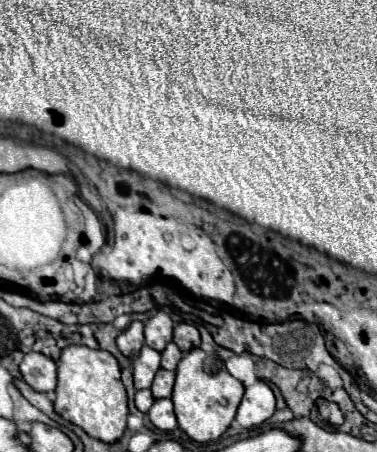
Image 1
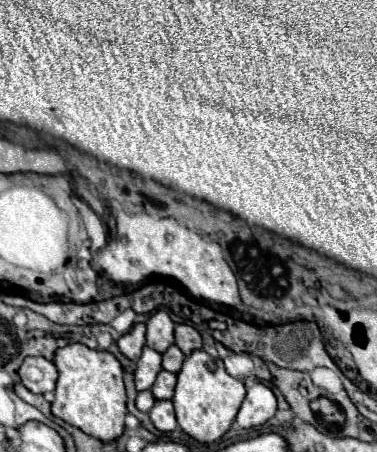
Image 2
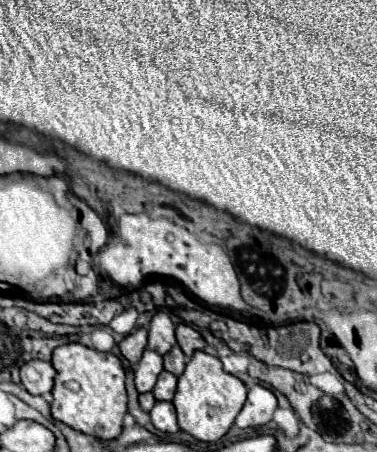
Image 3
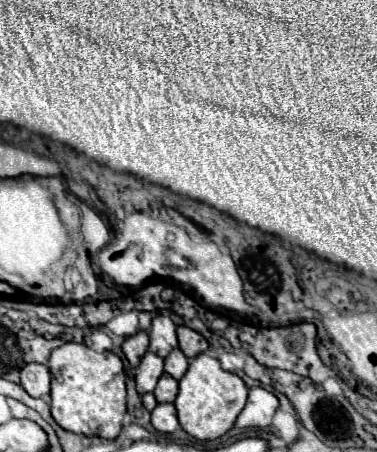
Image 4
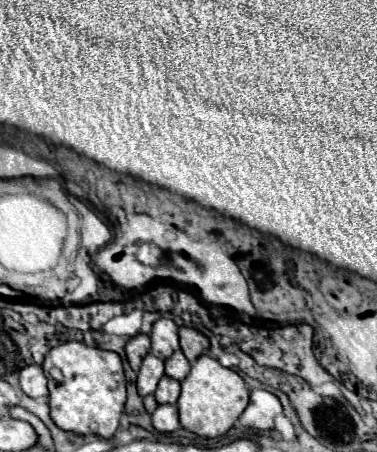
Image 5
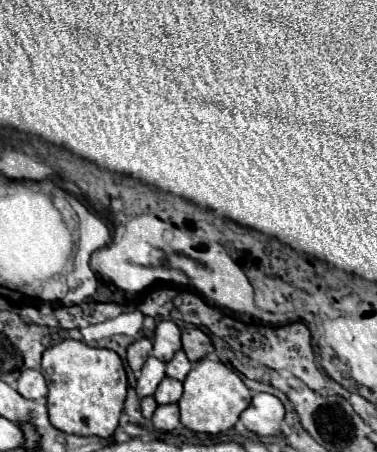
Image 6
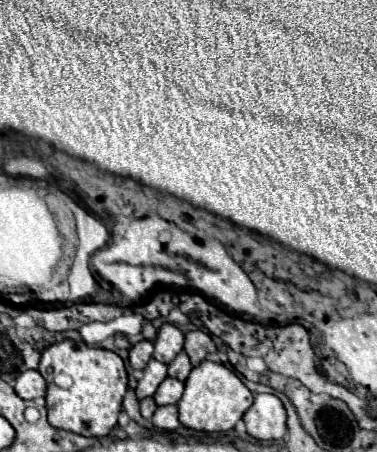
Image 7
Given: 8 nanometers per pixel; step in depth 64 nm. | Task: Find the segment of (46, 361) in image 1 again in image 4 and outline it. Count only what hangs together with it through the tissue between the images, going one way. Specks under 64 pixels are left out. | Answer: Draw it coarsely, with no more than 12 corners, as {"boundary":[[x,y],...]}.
{"boundary":[[26,364],[22,388],[34,398],[50,392],[50,372],[44,364]]}

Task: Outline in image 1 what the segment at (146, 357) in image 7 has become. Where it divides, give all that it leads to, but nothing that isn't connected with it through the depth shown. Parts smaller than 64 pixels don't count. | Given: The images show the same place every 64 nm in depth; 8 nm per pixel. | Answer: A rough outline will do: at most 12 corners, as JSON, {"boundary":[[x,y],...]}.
{"boundary":[[132,322],[118,338],[118,350],[136,358],[144,346],[144,324]]}

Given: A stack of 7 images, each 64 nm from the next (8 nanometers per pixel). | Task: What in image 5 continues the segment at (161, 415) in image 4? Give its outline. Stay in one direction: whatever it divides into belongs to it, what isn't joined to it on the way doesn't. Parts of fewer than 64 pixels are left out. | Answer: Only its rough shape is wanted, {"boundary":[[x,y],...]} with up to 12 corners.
{"boundary":[[162,404],[152,414],[158,432],[180,428],[178,408]]}

